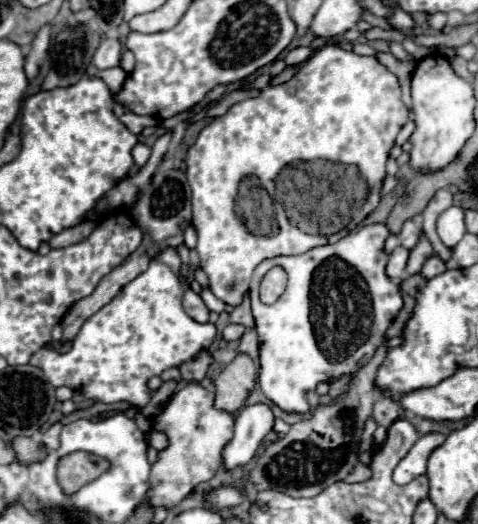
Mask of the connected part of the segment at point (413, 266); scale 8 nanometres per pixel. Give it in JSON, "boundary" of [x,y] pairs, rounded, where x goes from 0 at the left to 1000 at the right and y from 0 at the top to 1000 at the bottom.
{"boundary":[[[883,454],[883,458],[858,477],[858,492],[854,492],[849,519],[854,519],[858,527],[862,527],[862,523],[879,523],[887,500],[891,500],[904,485],[908,485],[908,481],[904,481],[904,466],[900,466],[891,454]]]}

